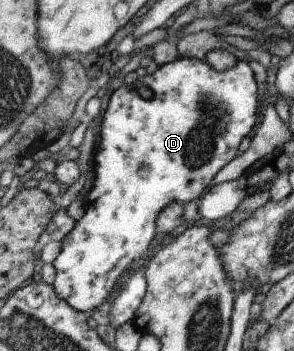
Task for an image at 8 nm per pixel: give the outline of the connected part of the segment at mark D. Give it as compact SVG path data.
M177 57L176 60L172 60L172 62L158 66L152 74L144 75L141 73L137 81L140 82L140 84L144 84L144 86L152 92L152 98L145 100L144 98L136 96L132 85L121 85L111 92L111 98L108 98L106 110L102 112L100 140L98 140L98 143L94 144L92 148L94 178L92 178L92 187L88 190L86 199L83 199L81 202L84 215L80 220L75 222L72 230L61 239L62 248L60 248L58 256L54 258L54 262L51 263L55 271L54 282L52 282L51 285L53 292L58 296L58 299L66 302L66 304L70 304L74 310L78 310L78 312L82 313L92 312L94 308L98 308L100 305L105 306L106 303L104 299L108 294L114 292L114 287L118 284L120 274L124 274L126 269L129 269L128 266L130 266L134 260L138 260L138 258L148 250L148 246L154 243L154 240L157 238L154 220L156 220L156 214L158 214L164 206L168 206L168 204L172 204L172 202L182 205L190 200L196 202L200 194L203 194L210 188L210 182L212 182L214 175L220 168L236 157L238 146L240 142L242 142L242 139L252 130L258 112L256 111L256 81L254 80L254 74L250 66L248 66L244 60L236 60L236 64L234 64L232 68L226 68L226 70L222 70L222 72L216 72L216 70L212 70L212 68L206 64L206 60Z

